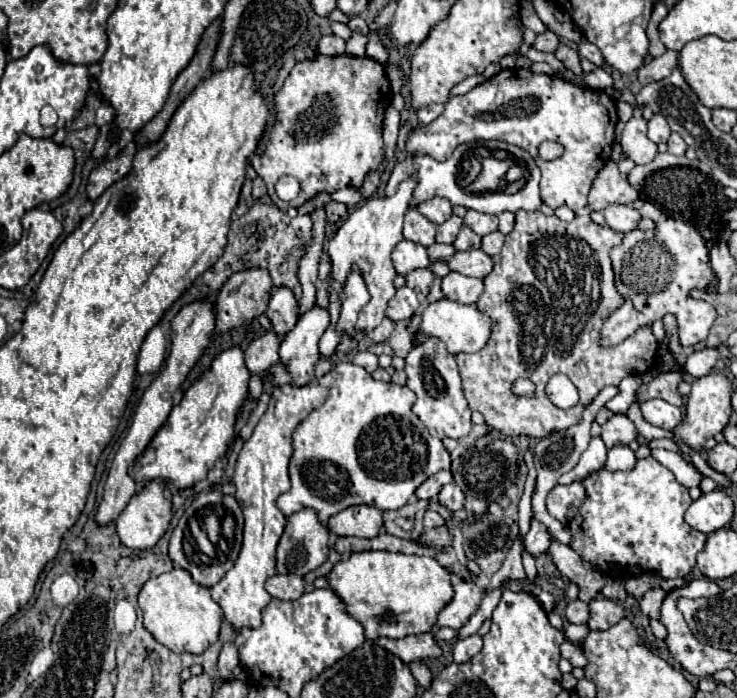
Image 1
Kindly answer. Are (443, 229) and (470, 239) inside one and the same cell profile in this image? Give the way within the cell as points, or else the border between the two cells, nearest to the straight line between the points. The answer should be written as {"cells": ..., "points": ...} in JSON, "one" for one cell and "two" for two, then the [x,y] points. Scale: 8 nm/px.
{"cells":"two","points":[[452,245],[454,243],[454,240],[456,239],[456,236],[458,236],[460,230],[463,228],[464,225]]}

